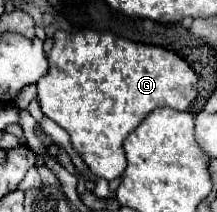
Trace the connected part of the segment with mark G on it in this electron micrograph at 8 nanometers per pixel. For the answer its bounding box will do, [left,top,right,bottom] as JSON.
[37,29,197,181]

